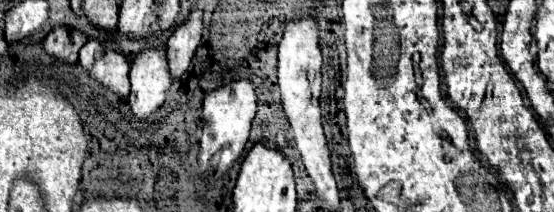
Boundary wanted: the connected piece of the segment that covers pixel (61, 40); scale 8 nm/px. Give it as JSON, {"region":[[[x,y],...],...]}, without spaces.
{"region":[[[58,26],[46,36],[42,46],[52,58],[62,60],[66,64],[76,64],[78,62],[78,52],[84,46],[84,42],[86,42],[86,36],[82,32]]]}

